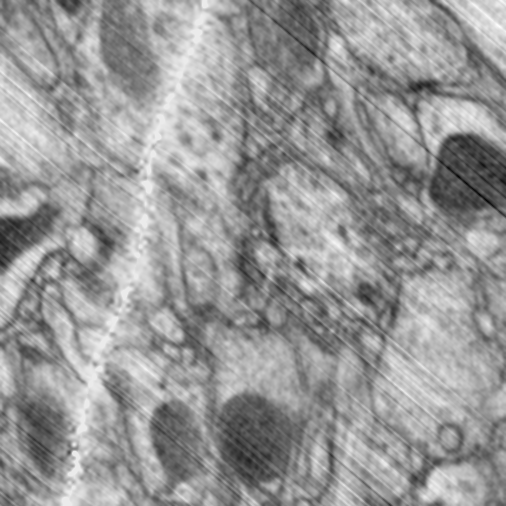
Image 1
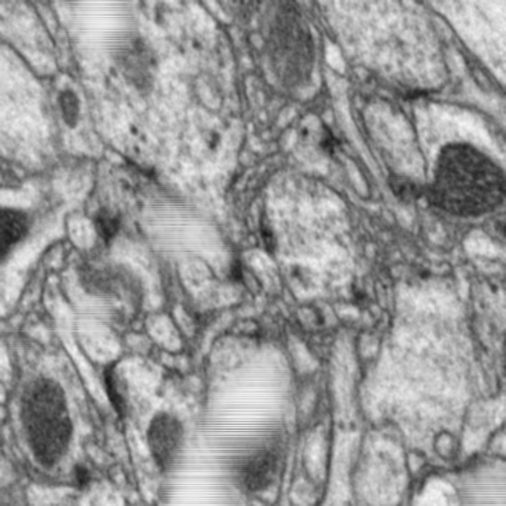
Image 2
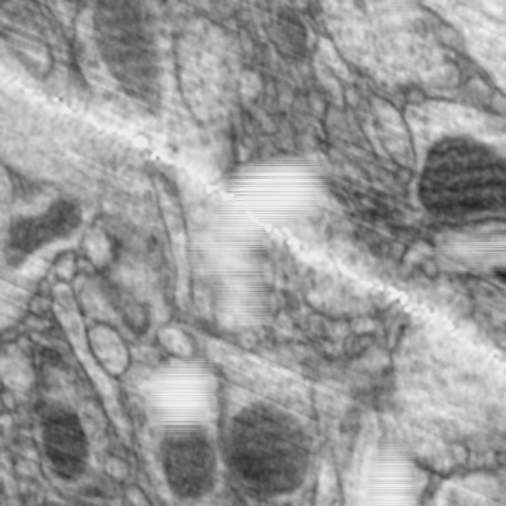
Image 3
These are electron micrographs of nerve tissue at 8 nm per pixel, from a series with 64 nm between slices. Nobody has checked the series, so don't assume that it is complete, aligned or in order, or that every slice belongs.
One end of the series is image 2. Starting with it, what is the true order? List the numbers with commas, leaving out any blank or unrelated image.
2, 1, 3

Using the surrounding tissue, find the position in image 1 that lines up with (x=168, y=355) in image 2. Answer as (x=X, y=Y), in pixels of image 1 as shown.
(x=170, y=346)

